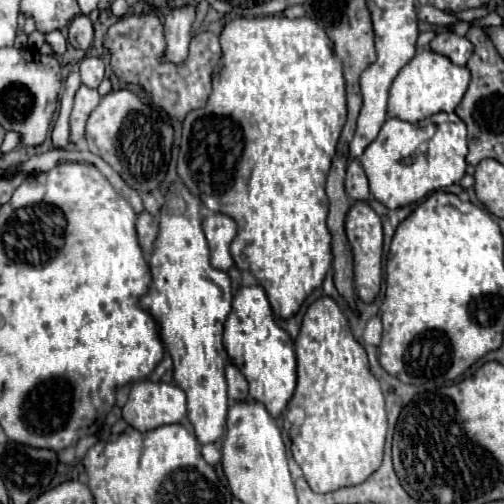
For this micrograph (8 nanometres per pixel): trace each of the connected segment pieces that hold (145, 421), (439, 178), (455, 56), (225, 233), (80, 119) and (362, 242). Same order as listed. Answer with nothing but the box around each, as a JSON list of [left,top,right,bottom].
[[123,380,187,432],[361,112,467,208],[429,30,473,66],[203,214,237,270],[71,84,101,142],[345,202,383,302]]

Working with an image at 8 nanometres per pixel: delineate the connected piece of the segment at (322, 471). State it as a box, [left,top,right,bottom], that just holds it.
[287,296,387,494]

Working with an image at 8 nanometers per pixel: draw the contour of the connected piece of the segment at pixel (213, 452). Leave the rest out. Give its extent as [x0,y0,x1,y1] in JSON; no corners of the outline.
[201,444,221,466]

